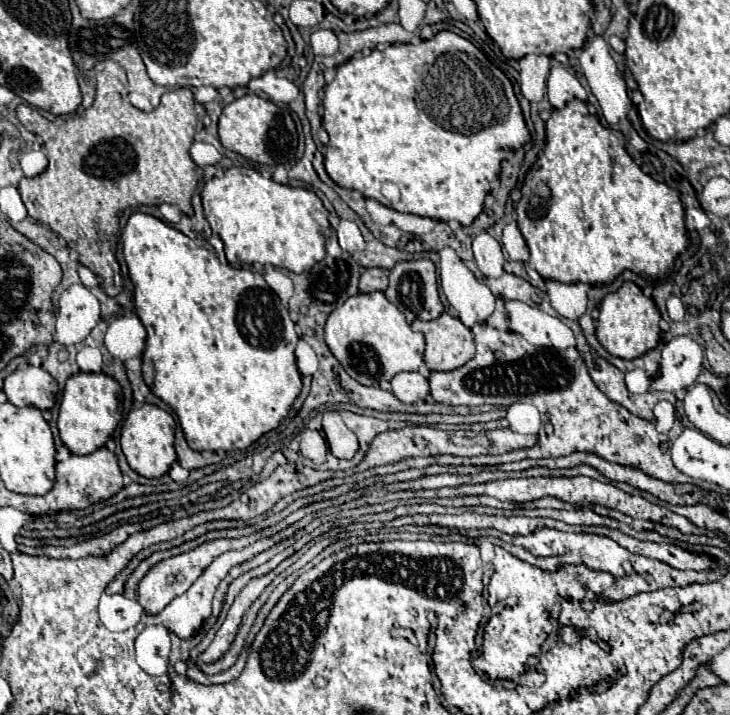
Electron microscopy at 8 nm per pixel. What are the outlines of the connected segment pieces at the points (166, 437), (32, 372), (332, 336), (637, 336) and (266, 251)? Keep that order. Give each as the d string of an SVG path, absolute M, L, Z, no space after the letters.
M142 404L140 408L132 408L120 430L120 446L122 452L134 472L146 478L160 478L168 472L172 462L176 462L176 450L174 450L174 418L152 404Z
M24 364L4 378L4 394L14 406L50 410L56 404L58 384L44 368Z
M368 292L350 296L342 306L334 308L324 326L324 340L344 370L364 386L378 386L382 380L390 382L398 372L416 372L422 366L424 356L424 334L412 332L404 314L386 300L382 292Z
M624 282L620 290L604 296L604 300L600 302L596 338L608 350L608 354L616 358L634 360L650 352L658 346L660 340L660 312L654 300L646 298L634 282Z
M233 166L204 184L201 200L205 217L213 233L218 234L220 240L224 242L226 258L232 264L260 262L260 264L272 264L276 268L286 268L294 274L302 274L308 272L316 262L320 262L326 256L324 232L330 228L328 210L312 190L290 188L270 178L264 178L254 168Z

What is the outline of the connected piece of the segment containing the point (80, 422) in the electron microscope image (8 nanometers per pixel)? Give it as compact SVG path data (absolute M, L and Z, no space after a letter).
M78 372L68 378L60 414L58 414L58 432L60 440L72 454L92 454L106 444L106 440L114 434L116 426L122 420L120 402L118 402L118 384L106 374L84 374Z

